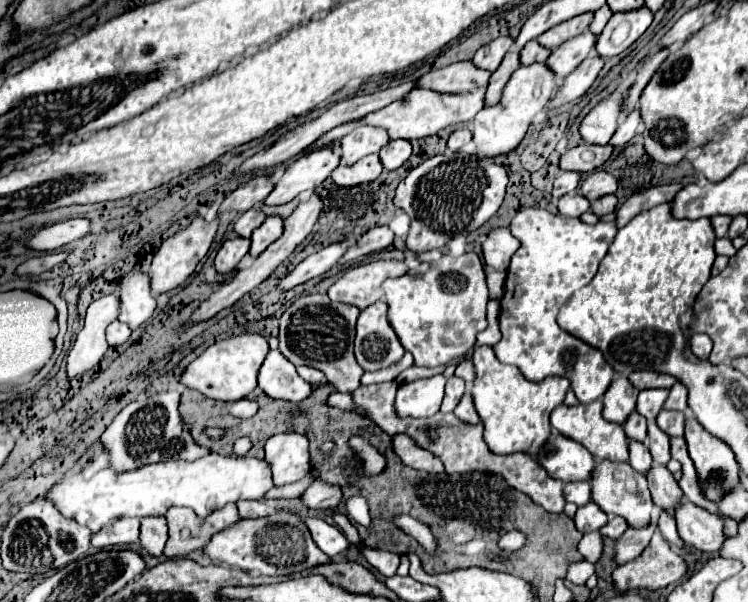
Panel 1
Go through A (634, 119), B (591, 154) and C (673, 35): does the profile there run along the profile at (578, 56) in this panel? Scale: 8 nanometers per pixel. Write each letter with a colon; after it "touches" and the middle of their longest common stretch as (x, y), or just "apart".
A: apart
B: apart
C: apart

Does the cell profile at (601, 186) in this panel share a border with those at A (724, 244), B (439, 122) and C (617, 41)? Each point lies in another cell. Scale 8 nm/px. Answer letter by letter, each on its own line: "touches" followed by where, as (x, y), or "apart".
A: apart
B: apart
C: apart

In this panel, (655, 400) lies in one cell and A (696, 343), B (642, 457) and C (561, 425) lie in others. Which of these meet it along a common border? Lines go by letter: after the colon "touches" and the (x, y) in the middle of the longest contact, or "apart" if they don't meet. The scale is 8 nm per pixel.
A: apart
B: apart
C: apart

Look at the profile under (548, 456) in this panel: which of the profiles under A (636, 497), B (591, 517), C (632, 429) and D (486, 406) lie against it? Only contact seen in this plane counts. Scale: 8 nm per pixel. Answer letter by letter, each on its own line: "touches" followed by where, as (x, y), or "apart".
A: touches (590, 471)
B: apart
C: apart
D: touches (543, 443)

